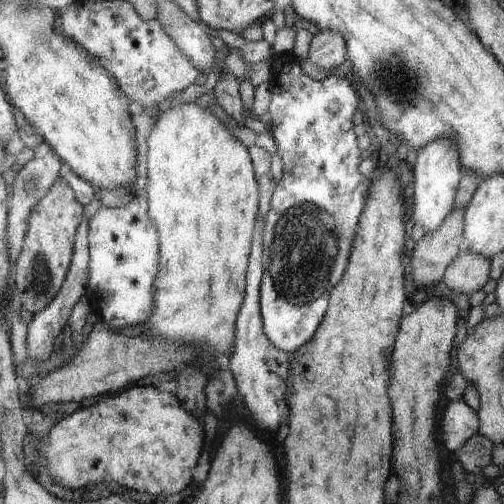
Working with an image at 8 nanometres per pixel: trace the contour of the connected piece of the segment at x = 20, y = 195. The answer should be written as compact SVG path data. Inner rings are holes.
M58 158L46 160L46 162L32 159L16 176L14 186L12 186L12 238L16 238L16 252L20 252L28 220L31 220L32 208L44 196L47 196L51 192L52 186L55 186L56 182L58 182L58 168L60 168Z

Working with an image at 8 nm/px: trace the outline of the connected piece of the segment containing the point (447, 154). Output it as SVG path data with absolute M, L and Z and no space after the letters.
M436 140L425 146L417 154L414 168L414 210L412 222L420 226L427 234L436 232L452 212L455 194L458 190L462 166L458 157L458 148L448 140Z

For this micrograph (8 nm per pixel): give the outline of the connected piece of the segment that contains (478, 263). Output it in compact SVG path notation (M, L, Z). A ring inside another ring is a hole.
M463 250L446 268L443 282L450 290L470 296L484 288L490 269L491 260Z

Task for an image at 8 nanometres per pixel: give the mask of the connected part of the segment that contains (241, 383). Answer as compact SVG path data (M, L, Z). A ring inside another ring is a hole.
M256 216L254 236L252 236L252 252L248 258L248 272L246 272L246 296L242 310L236 322L236 346L230 358L230 370L234 374L236 386L243 404L250 410L253 423L262 426L264 430L276 432L290 416L288 402L286 402L286 380L290 374L291 354L280 352L274 348L266 334L264 334L260 308L260 286L264 268L262 268L262 234L264 234L264 216Z

